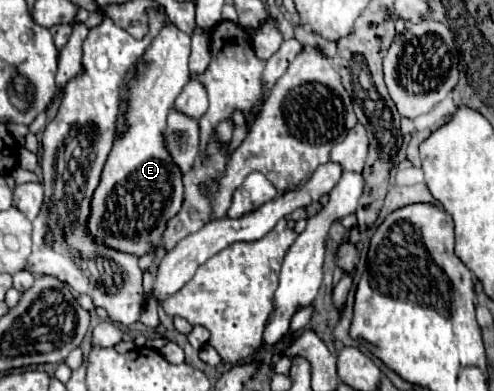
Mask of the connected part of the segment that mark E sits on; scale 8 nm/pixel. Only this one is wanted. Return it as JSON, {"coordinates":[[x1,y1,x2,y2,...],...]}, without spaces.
{"coordinates":[[167,23,143,53,143,65,139,65,137,77,129,83,129,131,115,139,101,183,91,199,91,235,99,243,137,257,159,245,165,223,181,209,183,201,181,171,173,165,165,149,163,131,167,111,173,107,175,97,191,77,187,67,189,43,191,37,187,33,179,31,173,23]]}

